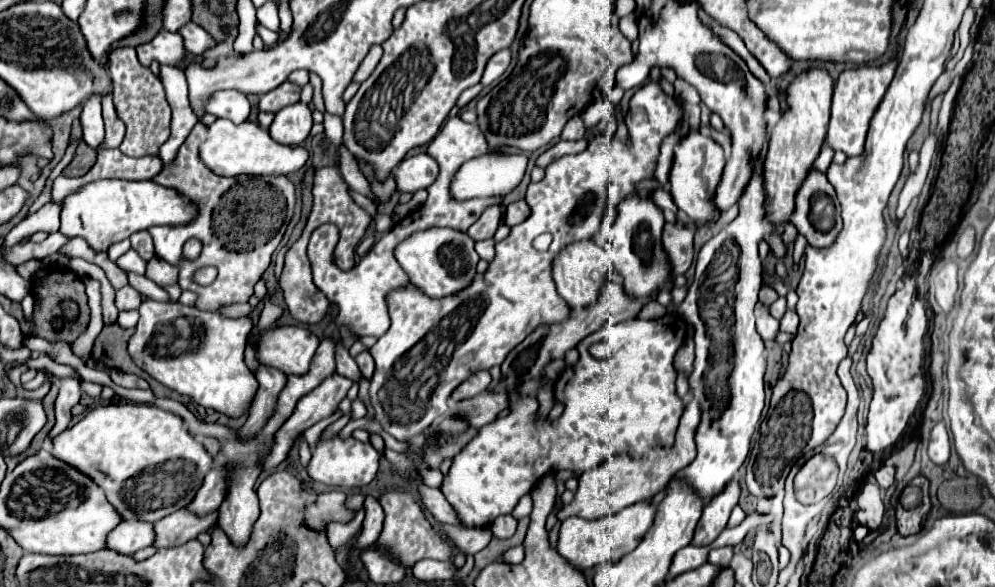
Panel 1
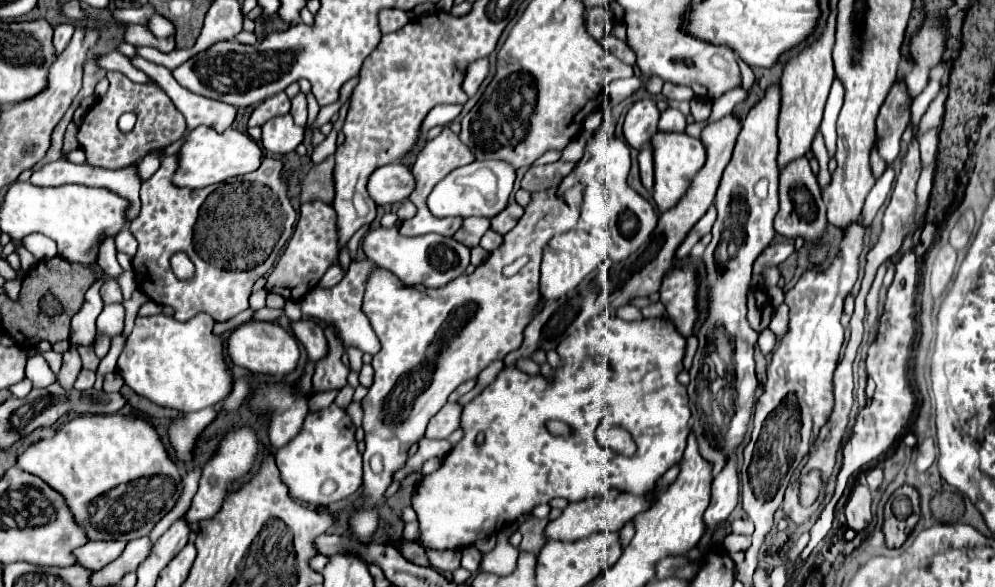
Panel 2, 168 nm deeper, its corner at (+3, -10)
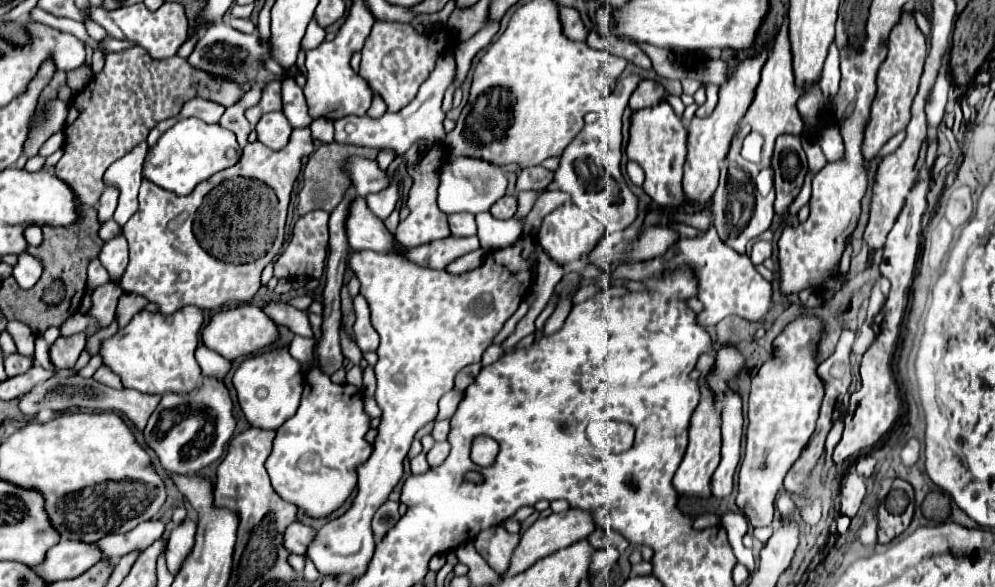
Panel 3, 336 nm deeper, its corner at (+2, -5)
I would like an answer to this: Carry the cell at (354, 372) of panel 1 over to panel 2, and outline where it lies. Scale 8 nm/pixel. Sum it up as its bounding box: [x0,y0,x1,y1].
[292,321,330,363]

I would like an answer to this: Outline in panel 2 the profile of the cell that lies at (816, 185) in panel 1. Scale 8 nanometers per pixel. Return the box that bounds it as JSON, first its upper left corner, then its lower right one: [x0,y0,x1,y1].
[774,159,828,243]

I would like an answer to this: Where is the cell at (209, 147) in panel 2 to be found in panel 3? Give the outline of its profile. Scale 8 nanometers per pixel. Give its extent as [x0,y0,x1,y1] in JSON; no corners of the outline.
[143,118,241,196]

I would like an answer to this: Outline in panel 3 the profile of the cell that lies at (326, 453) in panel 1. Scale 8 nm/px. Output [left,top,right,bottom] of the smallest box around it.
[267,310,373,520]

